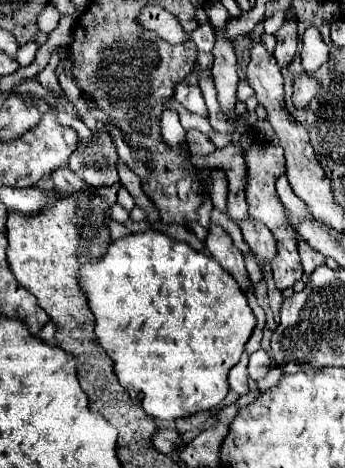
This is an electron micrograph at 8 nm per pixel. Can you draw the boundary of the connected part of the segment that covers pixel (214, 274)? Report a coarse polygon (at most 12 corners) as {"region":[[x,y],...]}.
{"region":[[161,231],[111,241],[79,285],[147,415],[213,409],[255,315]]}

